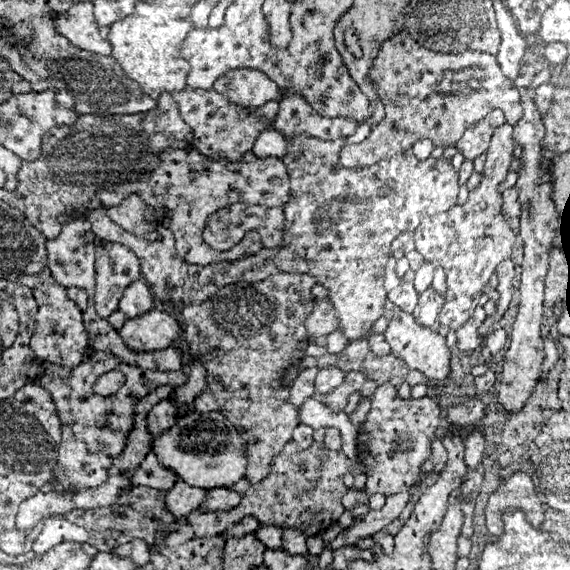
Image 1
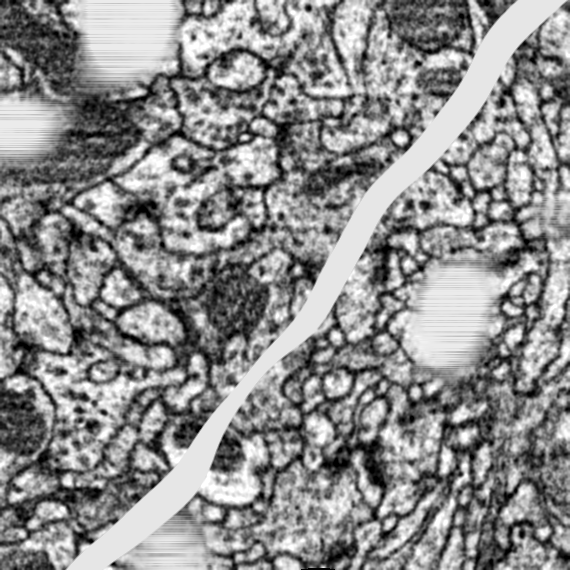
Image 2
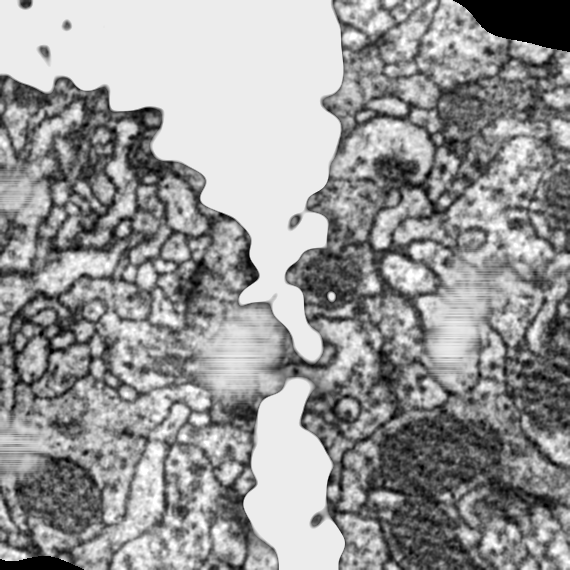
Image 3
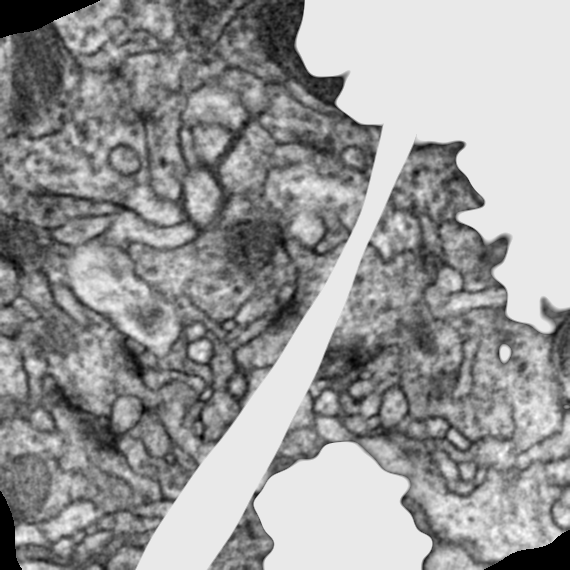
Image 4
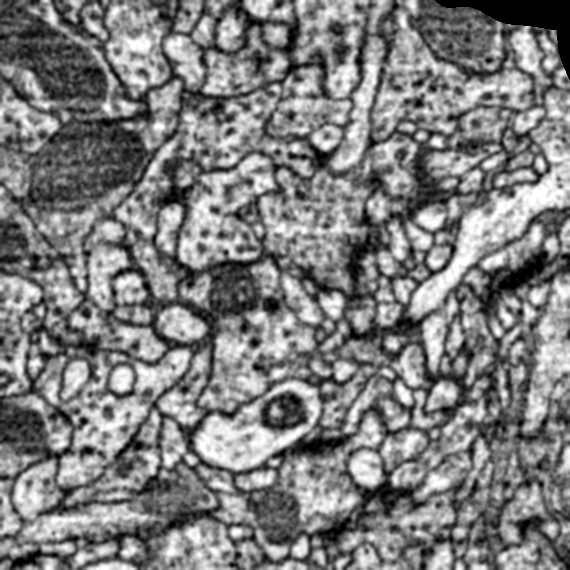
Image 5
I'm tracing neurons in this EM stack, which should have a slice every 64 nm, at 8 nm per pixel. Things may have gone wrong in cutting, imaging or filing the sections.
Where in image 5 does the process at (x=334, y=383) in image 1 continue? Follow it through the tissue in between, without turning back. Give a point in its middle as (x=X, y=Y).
(x=344, y=368)

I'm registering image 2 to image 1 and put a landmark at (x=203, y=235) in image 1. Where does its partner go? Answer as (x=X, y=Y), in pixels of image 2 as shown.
(x=193, y=219)

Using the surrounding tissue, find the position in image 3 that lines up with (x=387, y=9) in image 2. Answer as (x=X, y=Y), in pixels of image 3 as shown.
(x=101, y=512)

